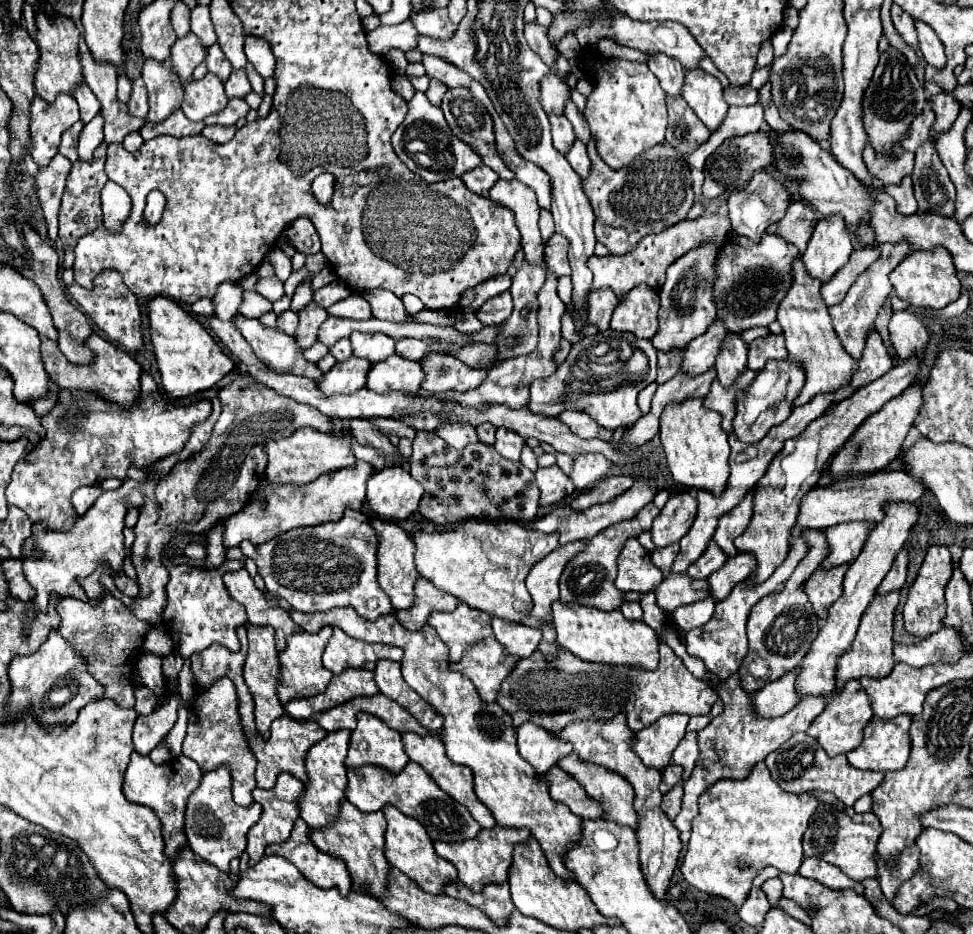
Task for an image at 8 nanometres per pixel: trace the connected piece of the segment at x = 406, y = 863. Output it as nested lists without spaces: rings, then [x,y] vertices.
[[[393,805],[383,807],[385,819],[387,819],[387,831],[385,831],[385,857],[389,861],[391,867],[397,867],[401,873],[405,873],[409,879],[415,879],[415,883],[419,883],[419,887],[423,887],[423,891],[439,895],[443,893],[443,885],[447,881],[457,879],[457,869],[441,859],[435,849],[433,849],[433,841],[429,839],[425,827],[417,821],[411,819],[407,815],[403,815],[399,809],[395,809]]]

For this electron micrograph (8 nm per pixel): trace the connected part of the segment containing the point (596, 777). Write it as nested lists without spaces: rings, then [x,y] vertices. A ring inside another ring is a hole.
[[[565,755],[557,767],[573,775],[591,795],[597,799],[609,821],[615,821],[619,825],[629,825],[637,829],[637,813],[633,809],[633,787],[613,771],[607,771],[605,767],[595,767],[595,763],[583,763],[579,757]]]

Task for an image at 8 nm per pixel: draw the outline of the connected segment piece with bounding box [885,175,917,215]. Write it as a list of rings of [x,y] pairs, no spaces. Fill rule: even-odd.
[[[909,175],[899,185],[887,185],[885,193],[889,193],[895,199],[897,211],[901,215],[915,215],[917,213],[917,201],[913,197],[913,183],[911,183]]]

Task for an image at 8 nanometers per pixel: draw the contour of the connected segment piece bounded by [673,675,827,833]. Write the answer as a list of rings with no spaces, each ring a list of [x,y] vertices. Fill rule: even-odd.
[[[731,675],[729,679],[721,681],[717,685],[715,693],[723,701],[723,711],[703,731],[697,733],[701,759],[695,765],[691,777],[683,783],[685,793],[683,793],[681,813],[673,819],[673,825],[681,833],[691,831],[691,821],[699,813],[697,799],[709,785],[717,783],[719,779],[743,779],[743,777],[747,777],[759,761],[765,761],[765,757],[771,751],[775,751],[777,747],[781,747],[791,735],[799,733],[799,731],[807,731],[811,721],[825,709],[825,703],[827,703],[825,697],[821,697],[821,699],[805,697],[789,713],[775,717],[775,719],[761,719],[761,717],[755,717],[755,711],[751,711],[751,695],[741,689],[739,675]]]

